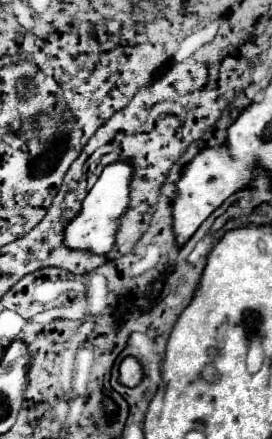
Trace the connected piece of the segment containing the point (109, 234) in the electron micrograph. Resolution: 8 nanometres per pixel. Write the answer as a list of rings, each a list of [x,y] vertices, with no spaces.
[[[118,160],[108,164],[98,176],[92,190],[86,194],[80,212],[64,228],[64,246],[72,250],[84,250],[92,254],[108,254],[116,242],[118,220],[124,216],[130,204],[130,184],[134,166],[130,160]]]

